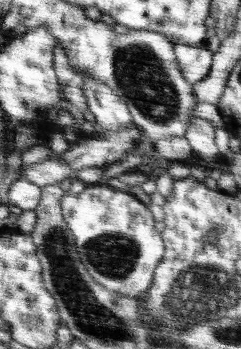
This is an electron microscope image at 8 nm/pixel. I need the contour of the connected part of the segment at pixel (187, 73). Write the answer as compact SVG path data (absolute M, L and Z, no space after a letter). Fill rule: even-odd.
M205 43L197 45L173 44L173 51L183 79L189 84L201 82L209 73L214 54Z

